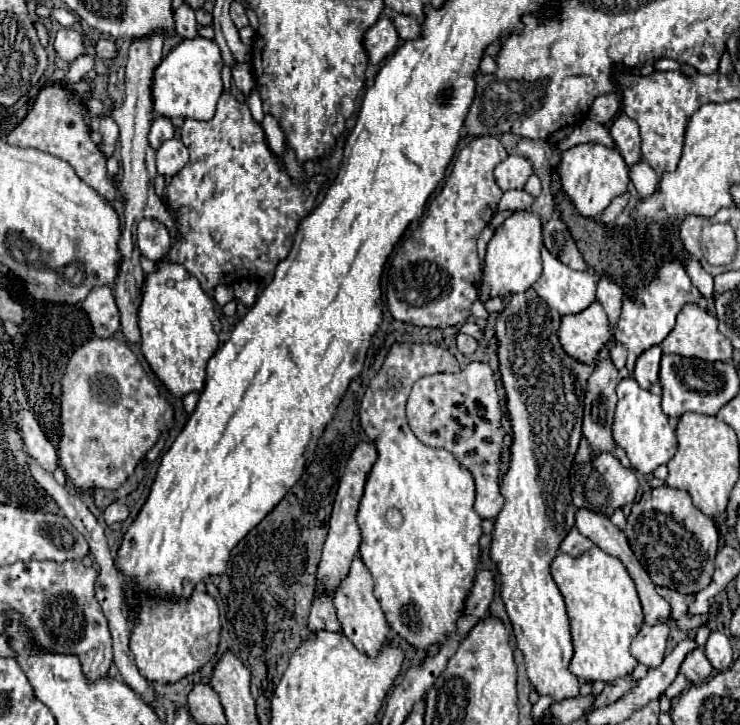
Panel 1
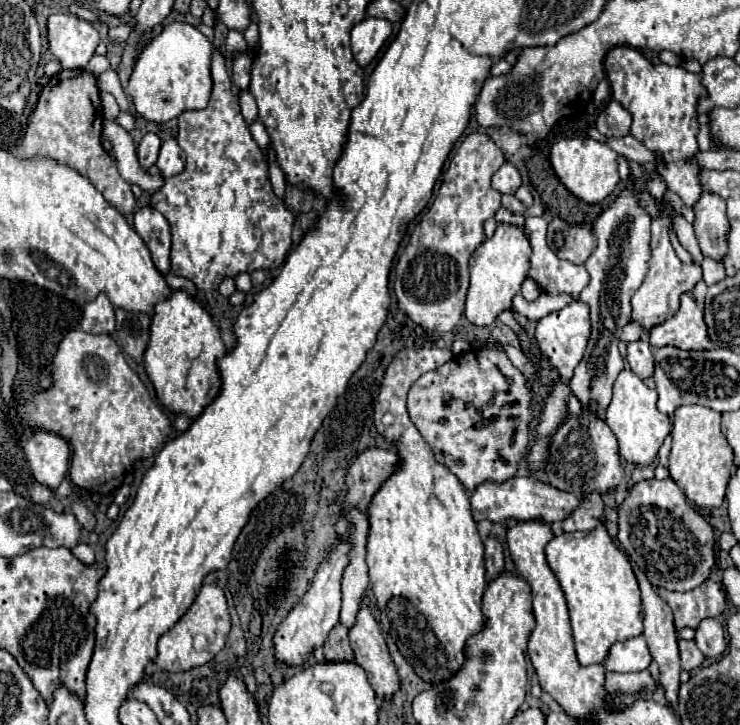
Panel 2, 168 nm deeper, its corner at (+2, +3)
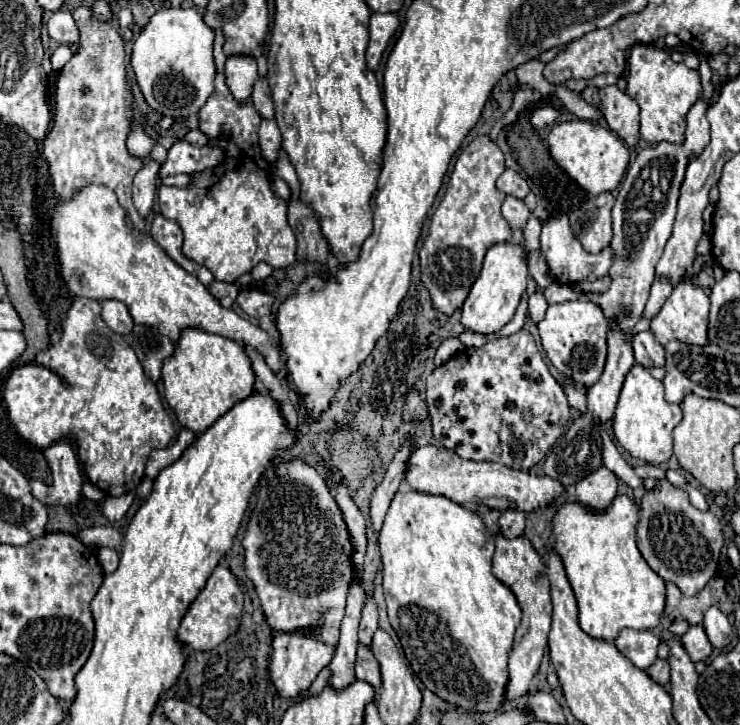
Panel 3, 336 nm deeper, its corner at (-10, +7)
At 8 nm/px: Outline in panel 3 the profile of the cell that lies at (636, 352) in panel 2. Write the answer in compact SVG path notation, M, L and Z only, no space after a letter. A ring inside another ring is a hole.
M652 331L636 333L632 339L632 349L636 363L644 365L646 369L664 367L664 347L656 341Z

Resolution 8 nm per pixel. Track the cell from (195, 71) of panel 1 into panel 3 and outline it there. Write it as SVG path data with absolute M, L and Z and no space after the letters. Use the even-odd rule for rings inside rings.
M194 7L160 9L150 17L146 27L140 29L140 35L132 43L130 65L146 103L154 111L172 115L174 119L198 113L214 91L214 33L204 25L204 21L200 21L200 17L202 15Z

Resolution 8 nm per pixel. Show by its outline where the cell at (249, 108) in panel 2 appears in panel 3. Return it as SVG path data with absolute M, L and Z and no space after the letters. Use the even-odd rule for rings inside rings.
M274 119L262 121L260 131L258 131L258 141L260 141L260 149L262 149L264 159L274 165L278 159L278 153L282 149L282 135L280 135L280 129Z

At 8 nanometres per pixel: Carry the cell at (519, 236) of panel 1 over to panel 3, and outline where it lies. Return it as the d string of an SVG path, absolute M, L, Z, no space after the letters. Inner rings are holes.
M512 243L492 245L486 253L480 275L474 281L474 285L462 305L460 323L464 325L464 329L470 333L480 333L480 335L496 333L498 329L502 329L514 317L520 297L526 291L526 279L528 279L528 265L526 265L522 249Z

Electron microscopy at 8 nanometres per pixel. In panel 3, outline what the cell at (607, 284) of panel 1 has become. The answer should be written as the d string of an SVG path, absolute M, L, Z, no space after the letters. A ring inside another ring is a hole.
M698 99L686 115L684 141L680 145L658 141L654 147L642 149L636 155L636 161L628 167L624 181L620 183L620 191L612 209L614 221L614 237L610 243L614 249L614 263L610 269L612 285L606 293L580 295L580 299L588 299L600 305L606 317L608 313L616 313L620 305L632 305L632 323L636 323L644 311L656 261L662 257L664 245L672 233L672 221L676 217L676 203L686 167L694 157L698 157L704 151L704 147L710 141L710 125L706 119L706 109L708 101ZM650 189L654 189L654 193Z

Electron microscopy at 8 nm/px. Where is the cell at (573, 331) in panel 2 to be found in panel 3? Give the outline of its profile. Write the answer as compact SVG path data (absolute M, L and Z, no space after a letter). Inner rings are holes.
M564 301L554 303L548 307L546 317L538 323L538 335L542 339L542 347L550 359L550 363L556 367L556 371L568 379L572 379L576 385L592 387L600 373L604 371L606 363L606 317L602 309L592 301Z

